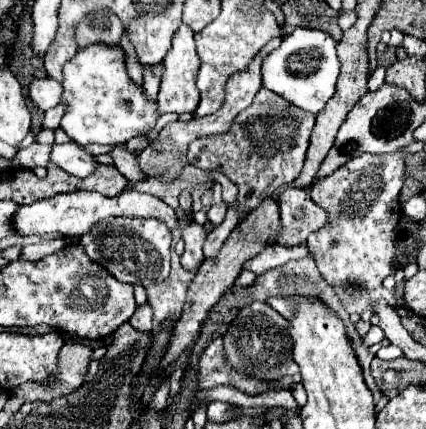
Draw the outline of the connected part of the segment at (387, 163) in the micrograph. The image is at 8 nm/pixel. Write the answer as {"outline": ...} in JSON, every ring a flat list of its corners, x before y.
{"outline":[[399,151,389,155,359,155,309,189,313,203,329,215,329,223,307,239,309,253,329,285,335,287,349,279,349,283,361,283,361,289,369,291,395,273,395,229,401,217,399,191,405,183,403,173,405,163]]}

